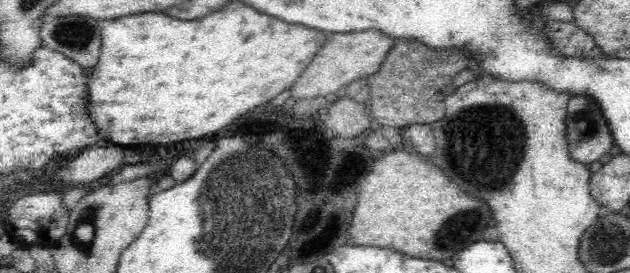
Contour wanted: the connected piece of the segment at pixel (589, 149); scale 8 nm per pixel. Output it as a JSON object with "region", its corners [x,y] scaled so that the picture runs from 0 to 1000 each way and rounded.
{"region":[[[910,352],[900,374],[897,498],[908,590],[925,604],[948,593],[973,538],[970,484],[951,388],[925,352]]]}

